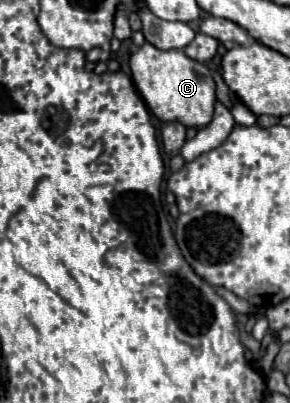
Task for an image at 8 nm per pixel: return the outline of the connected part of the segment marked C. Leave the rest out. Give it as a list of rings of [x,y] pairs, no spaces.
[[[152,44],[140,46],[130,56],[130,70],[134,84],[144,98],[150,112],[162,122],[182,122],[186,128],[204,128],[214,116],[216,84],[212,72],[188,58],[182,50],[158,50]]]

